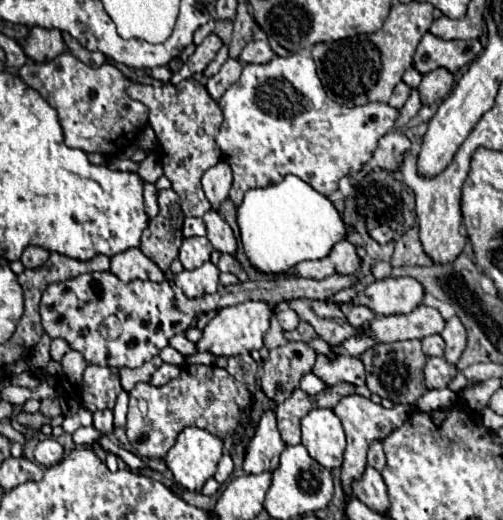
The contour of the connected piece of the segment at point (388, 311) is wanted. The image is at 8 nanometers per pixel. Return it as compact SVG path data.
M383 278L375 280L357 294L353 304L365 304L377 316L409 314L423 302L423 286L415 278Z

